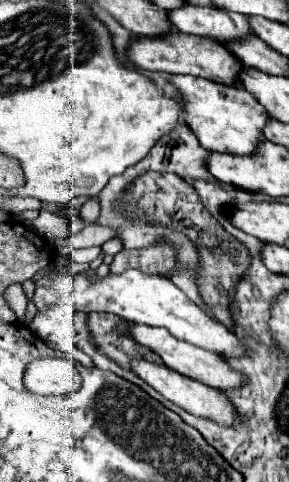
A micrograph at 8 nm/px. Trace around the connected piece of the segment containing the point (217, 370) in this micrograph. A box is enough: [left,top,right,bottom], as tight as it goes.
[128,323,248,391]

